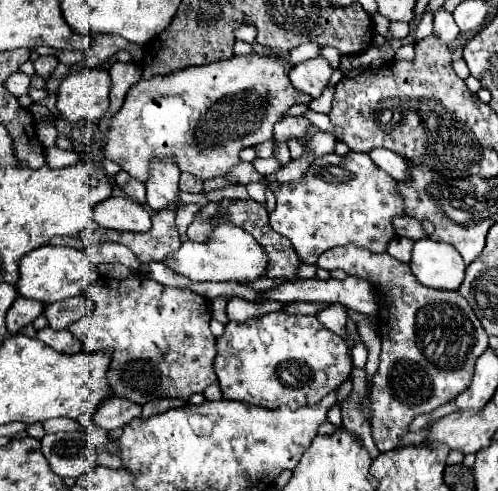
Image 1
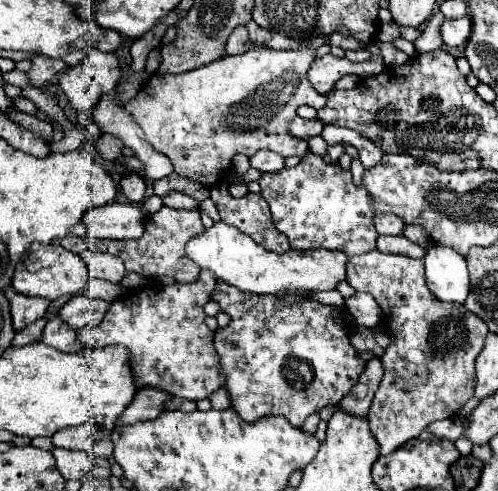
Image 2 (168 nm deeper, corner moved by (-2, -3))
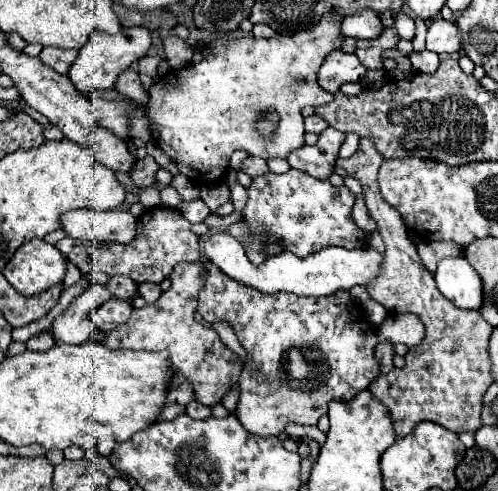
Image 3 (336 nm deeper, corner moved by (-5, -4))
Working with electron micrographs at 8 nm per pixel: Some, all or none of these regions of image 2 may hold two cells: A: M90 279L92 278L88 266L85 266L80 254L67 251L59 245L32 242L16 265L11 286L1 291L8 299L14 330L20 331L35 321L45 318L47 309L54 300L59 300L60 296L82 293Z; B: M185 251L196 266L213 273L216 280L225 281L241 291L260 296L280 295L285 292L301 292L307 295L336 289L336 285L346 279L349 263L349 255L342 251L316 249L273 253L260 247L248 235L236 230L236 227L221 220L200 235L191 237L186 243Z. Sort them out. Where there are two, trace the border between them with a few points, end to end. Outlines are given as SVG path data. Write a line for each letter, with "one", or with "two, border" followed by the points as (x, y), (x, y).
A: two, border (10, 286), (21, 294), (44, 297), (52, 301)
B: one

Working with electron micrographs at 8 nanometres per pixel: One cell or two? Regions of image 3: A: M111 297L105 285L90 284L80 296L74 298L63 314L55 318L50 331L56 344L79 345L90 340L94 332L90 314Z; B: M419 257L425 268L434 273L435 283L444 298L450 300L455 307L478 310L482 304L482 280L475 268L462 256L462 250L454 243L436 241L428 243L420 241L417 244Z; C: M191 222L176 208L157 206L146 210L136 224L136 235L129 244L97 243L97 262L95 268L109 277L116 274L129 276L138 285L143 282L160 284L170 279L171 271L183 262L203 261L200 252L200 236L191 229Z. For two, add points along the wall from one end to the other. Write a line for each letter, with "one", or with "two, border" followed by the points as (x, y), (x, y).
A: one
B: two, border (461, 256), (444, 257), (437, 264), (434, 273)
C: one

